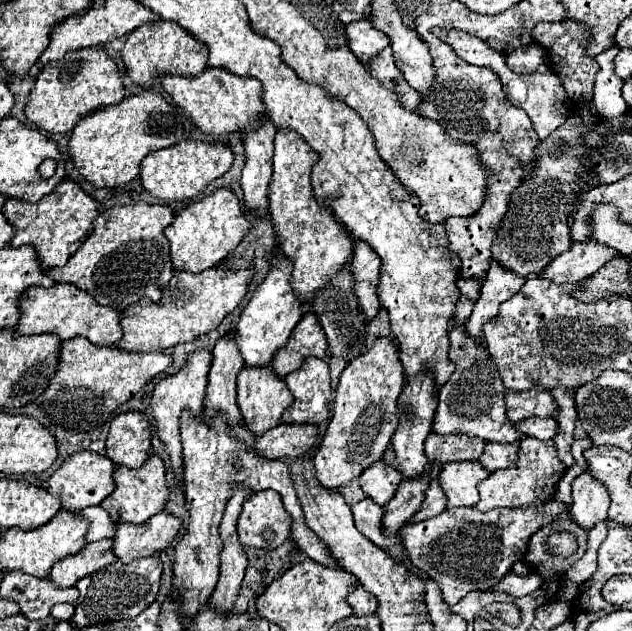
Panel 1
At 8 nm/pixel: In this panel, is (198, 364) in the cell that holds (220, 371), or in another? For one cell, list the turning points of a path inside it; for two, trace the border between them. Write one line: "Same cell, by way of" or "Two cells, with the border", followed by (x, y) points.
Two cells, with the border (203, 416), (204, 400), (206, 397), (208, 376), (212, 361), (212, 351)

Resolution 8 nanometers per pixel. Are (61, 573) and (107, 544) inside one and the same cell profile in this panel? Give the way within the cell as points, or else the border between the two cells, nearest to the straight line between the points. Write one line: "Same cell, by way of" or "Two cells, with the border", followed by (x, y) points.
Same cell, by way of (86, 560)

